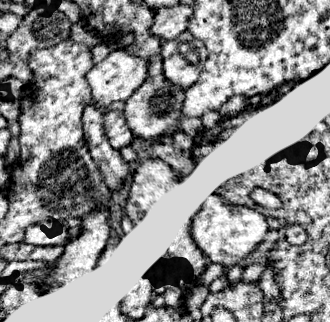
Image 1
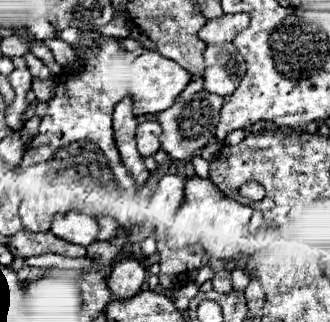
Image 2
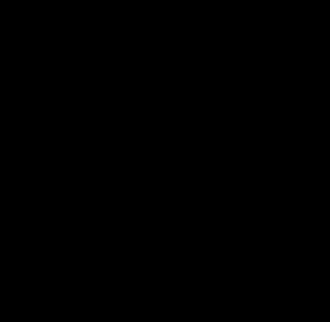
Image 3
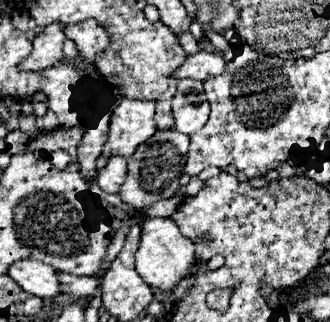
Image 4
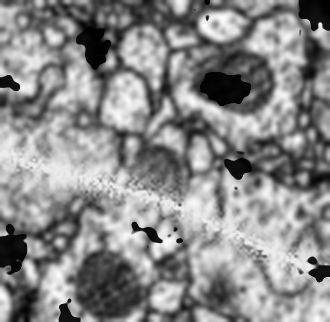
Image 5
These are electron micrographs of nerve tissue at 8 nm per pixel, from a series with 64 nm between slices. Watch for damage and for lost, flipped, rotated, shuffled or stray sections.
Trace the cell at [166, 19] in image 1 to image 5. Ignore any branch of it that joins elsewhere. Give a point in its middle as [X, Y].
[165, 297]

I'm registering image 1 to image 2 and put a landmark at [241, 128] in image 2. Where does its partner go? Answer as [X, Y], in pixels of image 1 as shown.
[212, 107]

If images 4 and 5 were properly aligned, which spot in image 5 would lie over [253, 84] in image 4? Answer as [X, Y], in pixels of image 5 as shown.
[118, 294]

